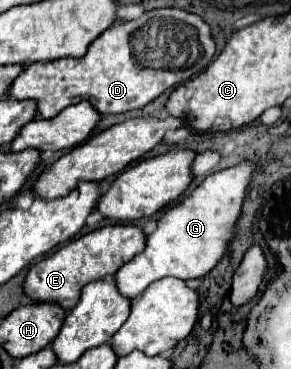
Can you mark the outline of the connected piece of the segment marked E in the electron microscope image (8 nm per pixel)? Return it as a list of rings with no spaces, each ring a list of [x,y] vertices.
[[[107,225],[95,229],[79,239],[69,241],[47,259],[33,265],[27,273],[23,289],[35,301],[55,301],[65,311],[69,311],[79,303],[81,289],[87,283],[103,279],[107,275],[115,275],[119,267],[123,267],[129,259],[133,259],[145,249],[145,243],[147,243],[147,235],[143,233],[143,229],[135,225]]]

